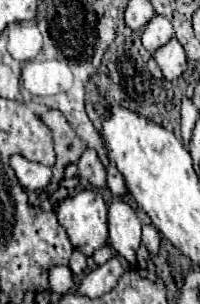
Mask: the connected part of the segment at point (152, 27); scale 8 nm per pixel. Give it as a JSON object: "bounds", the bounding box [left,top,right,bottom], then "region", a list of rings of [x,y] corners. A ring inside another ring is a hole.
{"bounds":[142,16,172,52],"region":[[[154,16],[142,30],[142,44],[148,52],[158,50],[160,46],[168,44],[172,40],[172,24],[164,16]]]}

